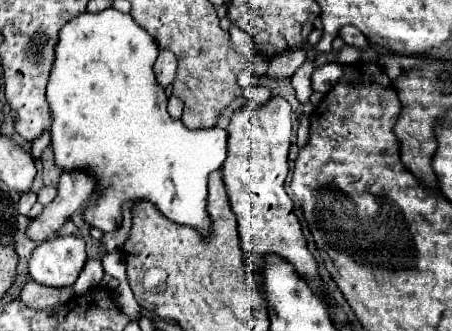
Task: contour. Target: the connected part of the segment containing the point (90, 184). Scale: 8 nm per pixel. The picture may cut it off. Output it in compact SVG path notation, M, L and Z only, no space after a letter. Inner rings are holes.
M63 172L57 186L57 196L51 204L43 208L43 212L37 218L31 218L27 226L27 238L35 242L43 242L55 234L65 220L79 208L83 208L95 188L95 180L87 176L87 172Z

